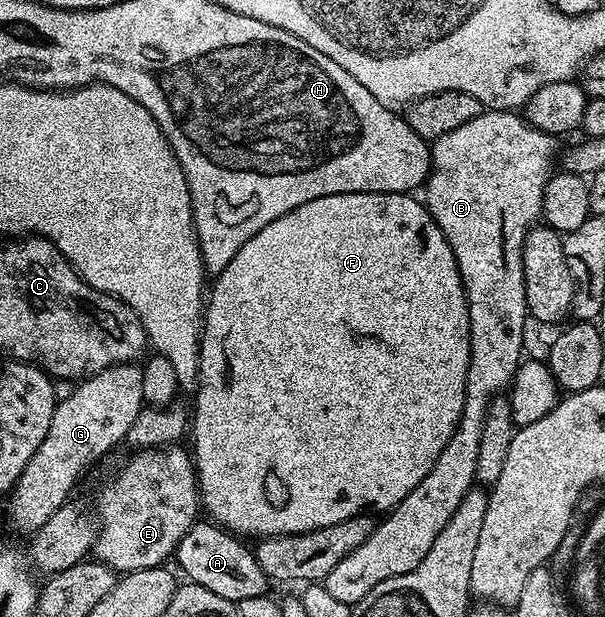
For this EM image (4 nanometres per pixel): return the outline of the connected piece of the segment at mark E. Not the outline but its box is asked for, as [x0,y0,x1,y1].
[93,444,201,575]

